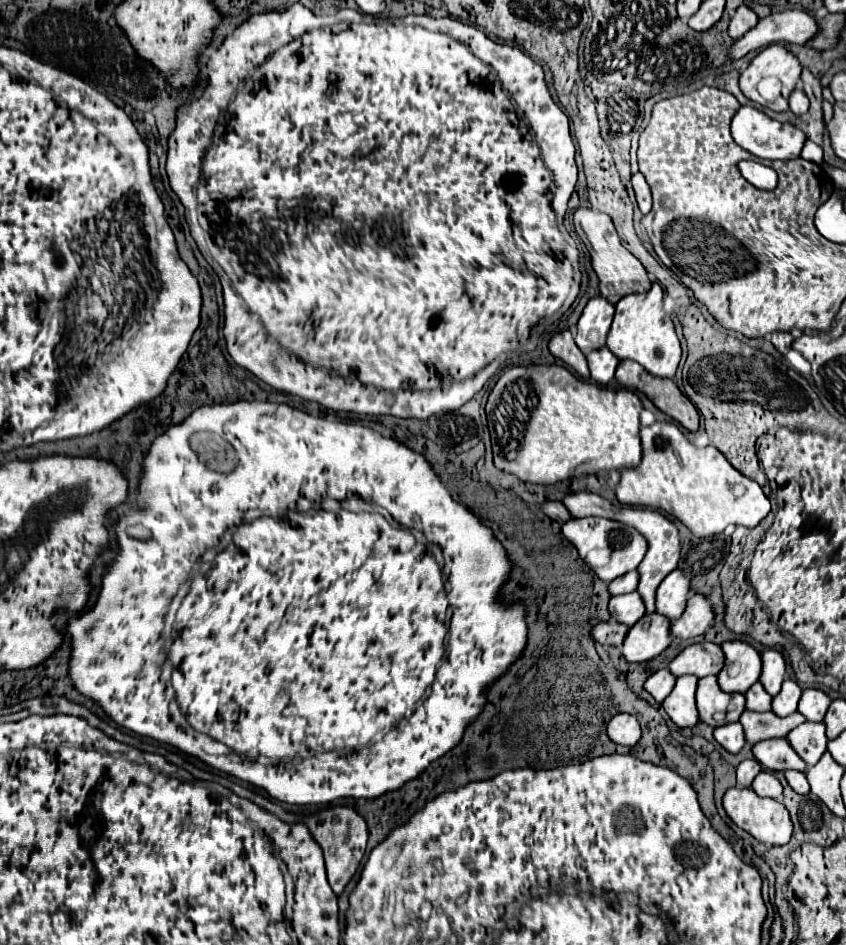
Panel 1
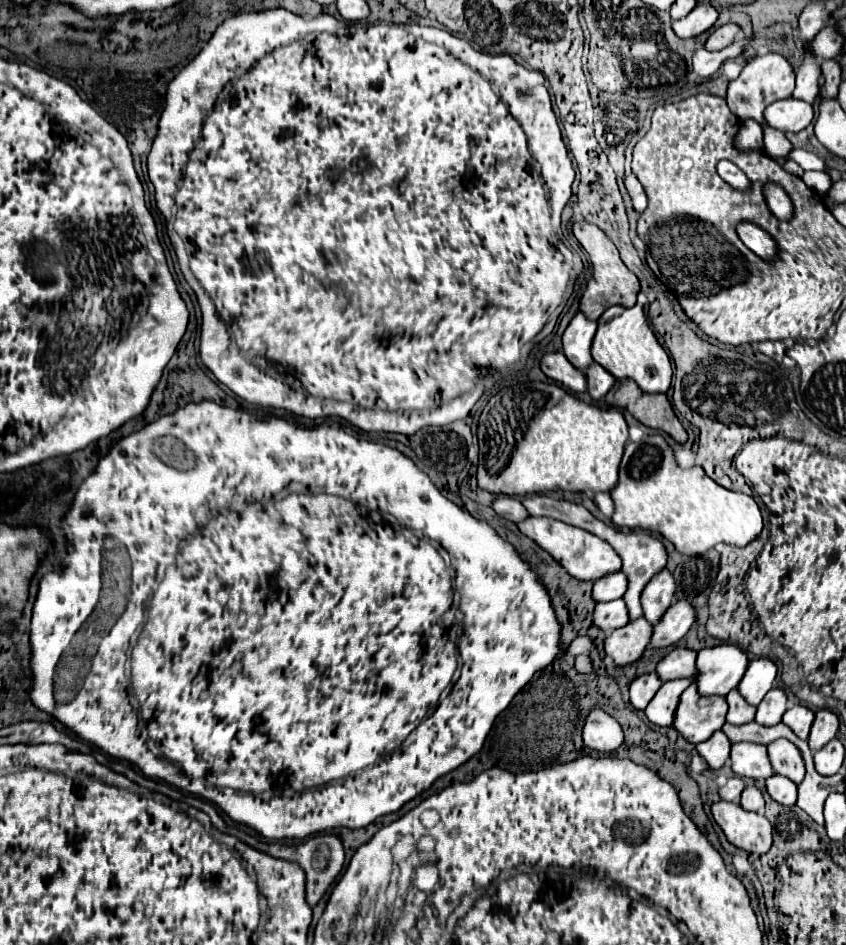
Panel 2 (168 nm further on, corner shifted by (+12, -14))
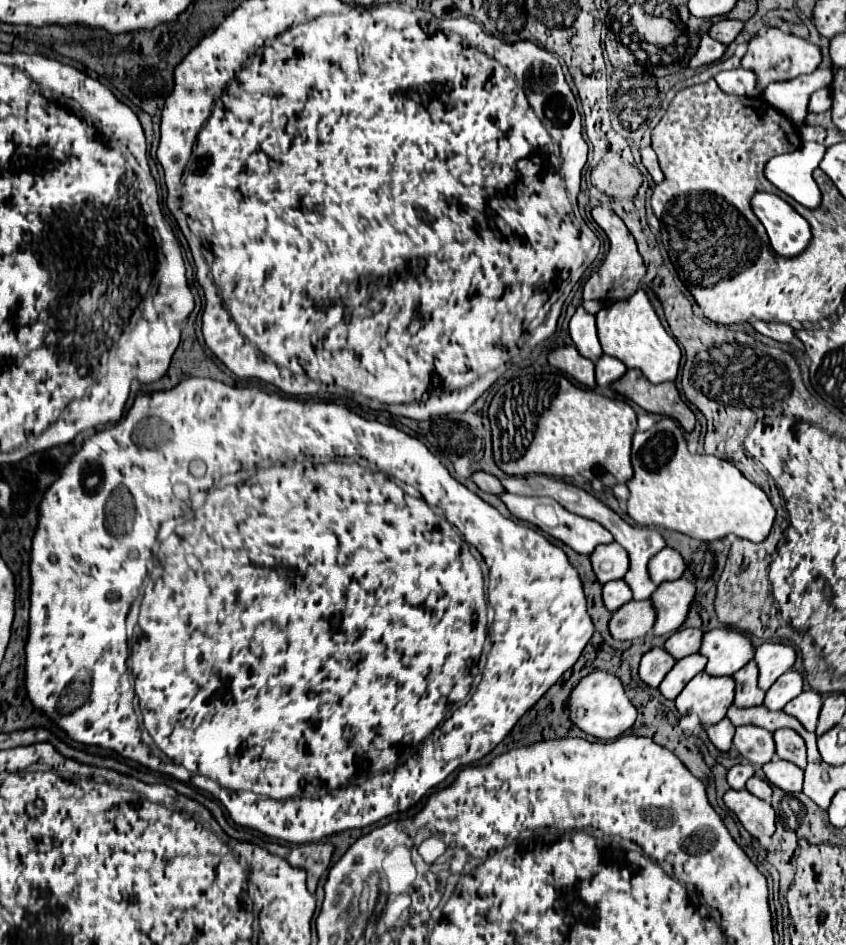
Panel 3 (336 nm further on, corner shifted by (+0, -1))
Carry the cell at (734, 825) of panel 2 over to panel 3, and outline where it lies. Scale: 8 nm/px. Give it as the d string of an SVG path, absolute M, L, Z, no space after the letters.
M731 789L723 795L723 801L737 815L741 825L753 837L773 835L773 831L775 831L775 811L769 803L751 795L747 789L741 789L741 791Z

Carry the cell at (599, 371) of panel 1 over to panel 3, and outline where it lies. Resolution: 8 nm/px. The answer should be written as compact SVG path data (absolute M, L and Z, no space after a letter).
M601 355L597 359L597 363L595 363L595 379L597 379L597 385L599 387L607 387L613 381L617 381L625 371L627 371L627 367L619 359L615 359L611 355Z

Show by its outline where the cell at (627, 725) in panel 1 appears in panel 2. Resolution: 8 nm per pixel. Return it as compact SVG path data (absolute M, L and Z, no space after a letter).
M595 708L585 720L583 740L597 752L613 752L623 744L623 730L615 718Z

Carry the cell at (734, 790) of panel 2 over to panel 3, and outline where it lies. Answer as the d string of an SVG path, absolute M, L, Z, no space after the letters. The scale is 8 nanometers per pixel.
M735 765L727 773L727 781L729 781L731 789L743 789L747 779L753 777L753 773L755 773L755 769L751 765Z

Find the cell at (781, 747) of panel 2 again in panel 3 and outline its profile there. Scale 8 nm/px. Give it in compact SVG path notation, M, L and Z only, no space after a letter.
M777 729L773 733L775 747L777 747L777 757L795 763L797 767L805 767L807 757L805 757L805 743L803 739L793 731L793 729Z

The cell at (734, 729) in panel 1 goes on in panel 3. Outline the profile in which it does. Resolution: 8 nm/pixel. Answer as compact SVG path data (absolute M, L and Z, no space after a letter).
M725 717L725 719L721 719L719 723L709 725L709 727L707 727L707 735L709 735L711 743L713 743L719 751L729 751L729 749L731 749L731 739L733 739L733 735L735 735L735 727L733 727L733 723Z

